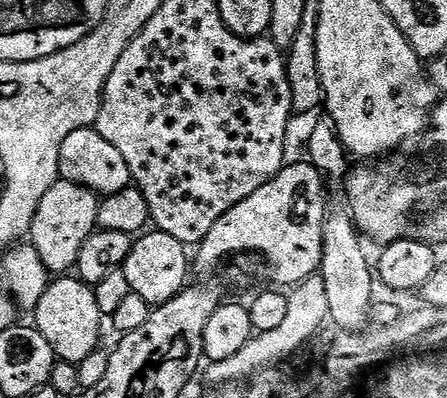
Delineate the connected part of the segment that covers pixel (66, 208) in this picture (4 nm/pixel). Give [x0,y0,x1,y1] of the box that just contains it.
[30,179,101,274]

